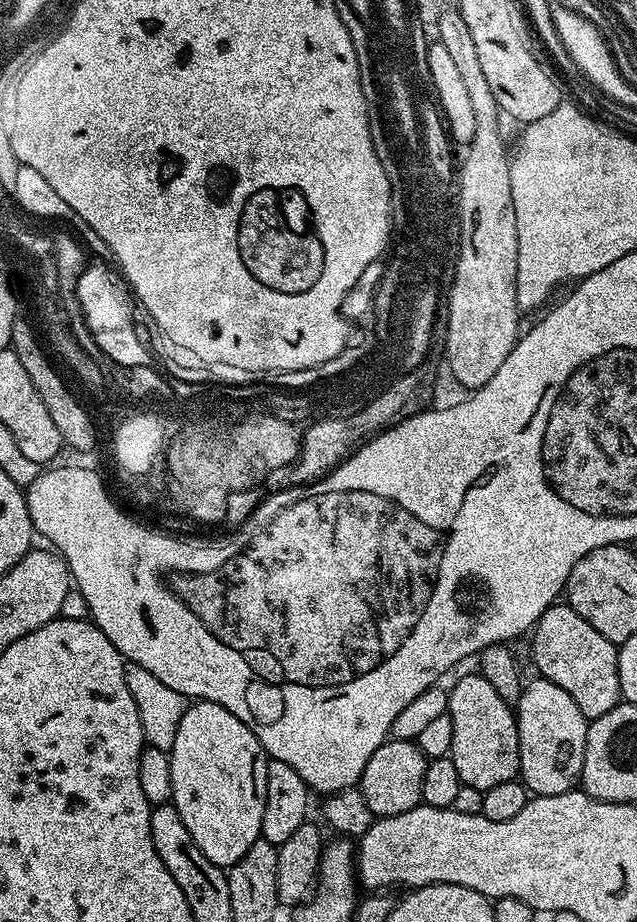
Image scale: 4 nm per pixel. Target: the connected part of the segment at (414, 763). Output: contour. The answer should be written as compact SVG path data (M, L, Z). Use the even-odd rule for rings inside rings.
M389 738L382 746L378 746L378 750L370 754L370 762L366 762L366 770L362 770L358 785L373 817L393 816L420 807L422 778L426 778L428 762L428 757L424 756L420 747L411 740Z

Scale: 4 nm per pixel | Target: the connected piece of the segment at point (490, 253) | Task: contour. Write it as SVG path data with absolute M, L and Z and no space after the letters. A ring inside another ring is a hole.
M455 7L436 16L438 42L446 46L462 83L470 94L470 106L474 109L476 129L464 161L458 164L460 205L460 240L454 256L456 273L452 276L452 288L447 289L450 298L449 342L446 366L451 369L462 386L475 390L486 386L495 372L506 362L506 354L514 350L522 335L518 306L518 222L514 218L514 198L510 186L510 152L504 149L504 136L500 133L502 113L486 82L486 73L478 59L474 37Z

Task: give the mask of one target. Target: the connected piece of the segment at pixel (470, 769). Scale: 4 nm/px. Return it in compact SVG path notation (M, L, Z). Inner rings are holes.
M479 674L464 676L448 692L448 716L454 722L454 742L451 758L458 770L461 785L476 788L479 792L490 790L502 782L517 779L520 774L520 747L516 729L516 713Z

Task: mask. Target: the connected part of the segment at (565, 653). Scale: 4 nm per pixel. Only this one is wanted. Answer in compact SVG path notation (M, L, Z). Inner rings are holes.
M557 602L547 608L542 618L530 633L532 639L532 660L543 679L554 682L554 686L562 686L574 702L578 702L578 710L589 722L602 718L616 705L621 703L620 683L618 682L617 645L611 644L586 618L568 607L567 603Z

